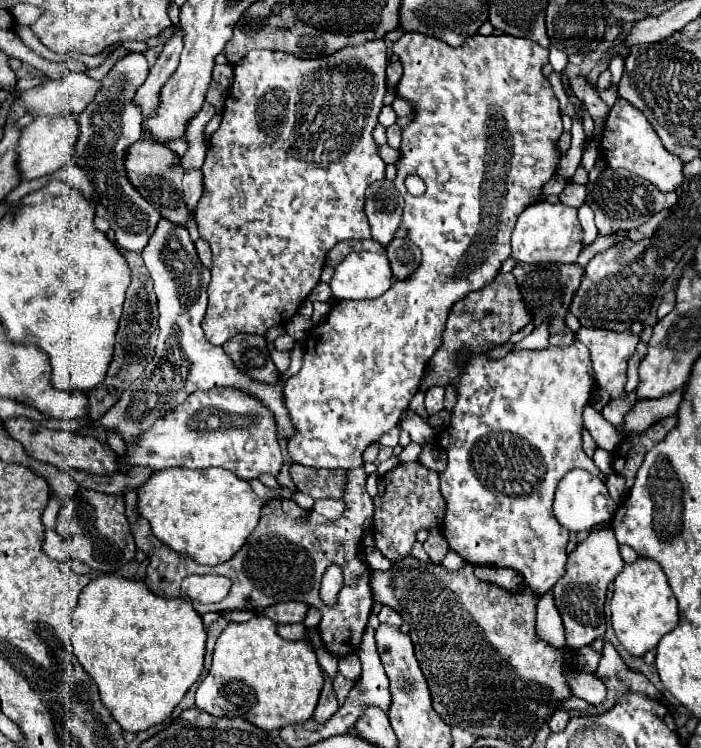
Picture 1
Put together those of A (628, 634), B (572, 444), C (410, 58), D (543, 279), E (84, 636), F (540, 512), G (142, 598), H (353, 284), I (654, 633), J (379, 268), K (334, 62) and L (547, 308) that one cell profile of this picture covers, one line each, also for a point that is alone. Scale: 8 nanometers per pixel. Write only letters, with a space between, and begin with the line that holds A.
A I
B F
C
D L
E G
H J
K

